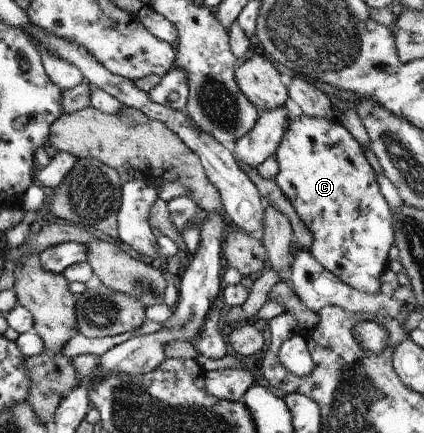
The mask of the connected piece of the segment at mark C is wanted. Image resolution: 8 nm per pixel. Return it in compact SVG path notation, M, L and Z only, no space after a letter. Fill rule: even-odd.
M288 112L287 129L276 147L275 161L278 170L273 181L313 237L308 252L341 283L369 295L379 294L379 276L386 270L395 223L391 208L379 191L376 175L357 141L338 123Z

